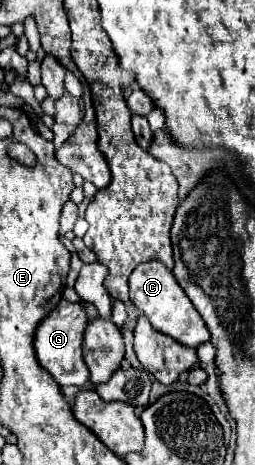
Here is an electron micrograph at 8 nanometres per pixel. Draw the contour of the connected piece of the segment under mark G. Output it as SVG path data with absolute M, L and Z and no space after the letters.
M62 299L54 311L38 325L36 331L36 357L40 365L56 379L58 385L78 385L84 387L88 381L88 367L82 359L82 339L84 339L84 329L88 325L86 311L82 303L70 303Z

